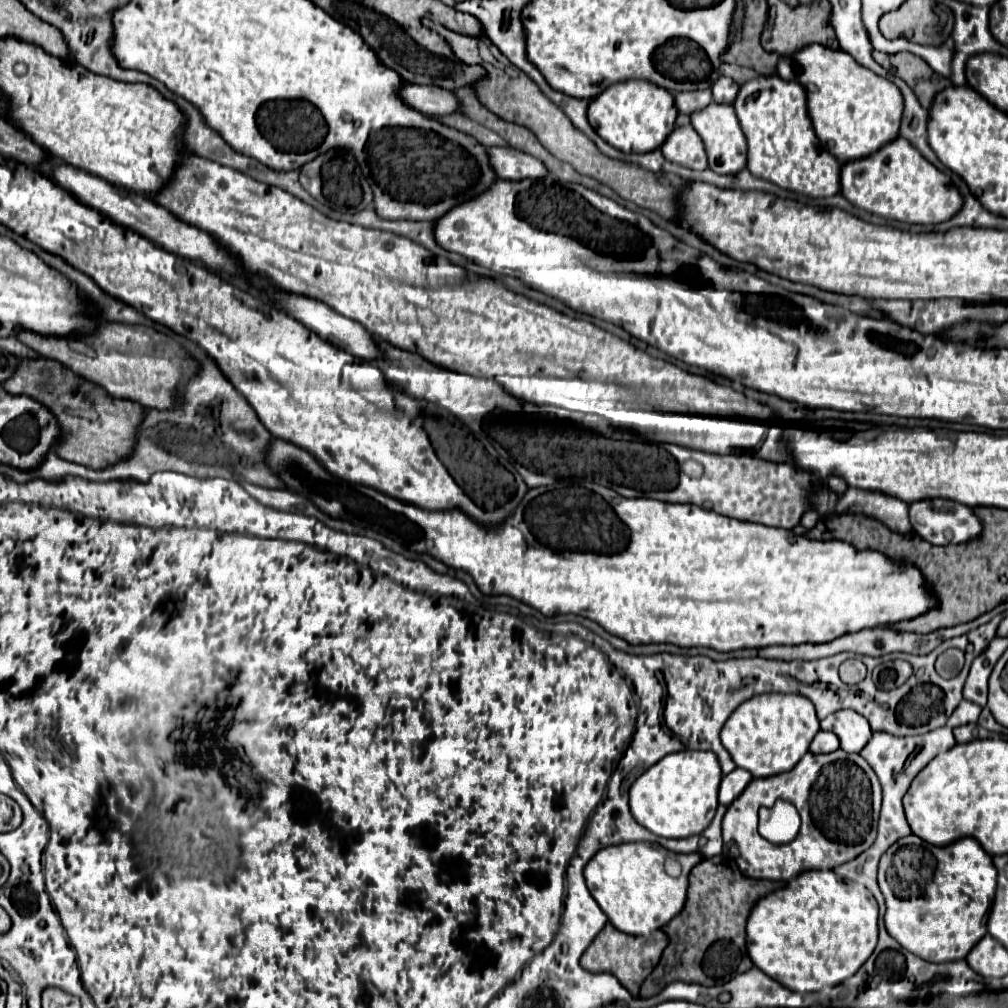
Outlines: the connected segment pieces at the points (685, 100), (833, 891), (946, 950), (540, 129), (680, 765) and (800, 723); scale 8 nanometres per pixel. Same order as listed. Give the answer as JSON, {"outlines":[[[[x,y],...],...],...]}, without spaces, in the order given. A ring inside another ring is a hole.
{"outlines":[[[[679,91],[675,93],[675,107],[685,113],[691,115],[697,109],[703,109],[711,103],[711,91]]],[[[805,871],[785,887],[765,895],[747,919],[747,951],[755,967],[783,987],[809,993],[853,977],[877,945],[877,901],[871,891],[855,881],[845,881],[833,871]]],[[[971,837],[959,839],[945,847],[929,845],[929,851],[935,859],[935,871],[923,897],[899,897],[895,891],[891,891],[889,883],[879,883],[887,903],[885,927],[903,949],[929,963],[959,961],[965,959],[971,947],[987,933],[983,915],[989,911],[995,897],[997,869],[991,855],[987,855]]],[[[423,19],[423,23],[427,23],[427,27],[437,31],[439,35],[443,35],[443,39],[447,39],[453,55],[457,55],[463,63],[483,67],[485,77],[479,79],[479,83],[475,83],[475,93],[477,93],[477,99],[483,105],[487,105],[487,109],[491,109],[497,117],[531,129],[535,133],[535,137],[539,137],[541,145],[551,155],[573,165],[575,171],[579,171],[581,175],[589,175],[589,177],[597,179],[599,183],[605,183],[623,199],[633,201],[639,207],[651,209],[669,221],[673,221],[677,217],[677,203],[675,203],[673,195],[677,195],[677,191],[685,185],[681,177],[667,175],[667,173],[655,175],[635,163],[625,163],[625,161],[611,159],[611,157],[599,153],[595,143],[591,139],[587,139],[581,131],[577,131],[571,125],[571,121],[567,119],[567,115],[563,115],[563,111],[557,105],[553,105],[523,71],[519,71],[515,65],[511,65],[505,59],[505,55],[485,35],[481,35],[481,37],[459,35],[459,33],[453,33],[453,31],[445,29],[443,25],[431,23],[427,19]],[[485,51],[489,51],[489,55],[483,55]]],[[[711,751],[671,753],[651,765],[629,789],[631,815],[651,833],[669,839],[699,835],[713,819],[717,809],[717,789],[721,767]]],[[[765,693],[751,697],[731,713],[731,717],[725,721],[721,729],[721,743],[729,751],[737,767],[749,771],[753,777],[771,777],[777,773],[791,771],[797,765],[797,761],[809,751],[809,743],[817,735],[817,731],[819,719],[815,715],[813,703],[807,697],[799,697],[795,693]]]]}

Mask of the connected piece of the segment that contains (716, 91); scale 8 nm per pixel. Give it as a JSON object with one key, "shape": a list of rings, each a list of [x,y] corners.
{"shape":[[[721,75],[721,77],[713,83],[711,91],[713,91],[713,101],[715,101],[715,103],[733,103],[735,97],[737,97],[737,93],[739,93],[739,85],[737,85],[733,79]]]}

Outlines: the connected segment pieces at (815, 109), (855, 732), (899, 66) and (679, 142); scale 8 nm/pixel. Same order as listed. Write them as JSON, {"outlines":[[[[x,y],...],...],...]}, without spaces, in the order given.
{"outlines":[[[[811,43],[793,55],[779,55],[777,75],[787,81],[797,81],[805,89],[813,129],[823,147],[833,153],[839,163],[867,157],[899,133],[903,113],[901,91],[841,49]]],[[[851,709],[831,713],[821,721],[823,731],[833,731],[839,737],[841,749],[847,753],[859,753],[871,739],[871,727],[865,717]]],[[[873,49],[873,59],[885,67],[887,71],[891,71],[893,75],[901,77],[917,95],[919,103],[929,109],[935,91],[939,91],[943,85],[947,85],[947,81],[943,77],[939,77],[935,71],[931,71],[931,67],[917,55],[913,53],[881,53]]],[[[683,125],[671,131],[671,137],[661,145],[661,153],[667,161],[703,171],[707,169],[707,155],[701,137],[693,131],[691,125]]]]}

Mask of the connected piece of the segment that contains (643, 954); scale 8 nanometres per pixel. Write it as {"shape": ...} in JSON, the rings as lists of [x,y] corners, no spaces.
{"shape":[[[607,923],[599,935],[593,939],[593,943],[587,947],[587,951],[581,957],[581,967],[593,973],[599,971],[607,971],[611,975],[615,975],[621,985],[631,993],[631,995],[639,995],[639,987],[645,981],[645,977],[655,969],[655,965],[661,959],[663,949],[667,947],[667,935],[659,929],[653,931],[651,935],[645,937],[633,937],[633,935],[625,935],[621,931],[617,931],[611,923]]]}

